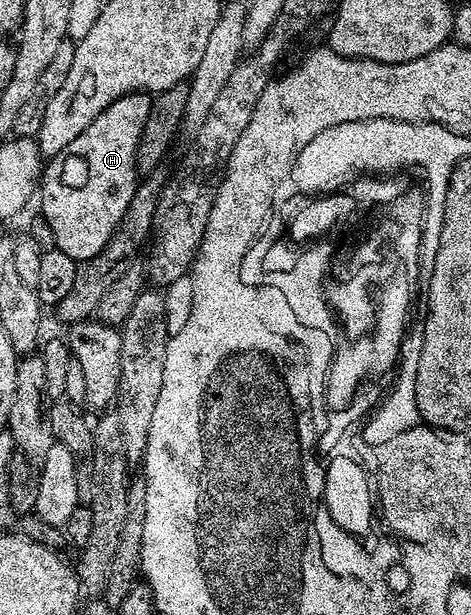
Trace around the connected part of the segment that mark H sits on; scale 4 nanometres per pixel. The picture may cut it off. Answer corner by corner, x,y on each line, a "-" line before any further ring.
132,92
107,106
75,142
63,146
59,154
55,154
44,165
39,181
39,200
41,196
41,212
45,215
45,224
53,235
52,243
60,252
73,260
84,262
95,258
103,246
116,232
127,206
131,206
131,198
139,183
137,170
137,147
143,134
143,126
147,122
147,114
151,114
153,105
150,93

